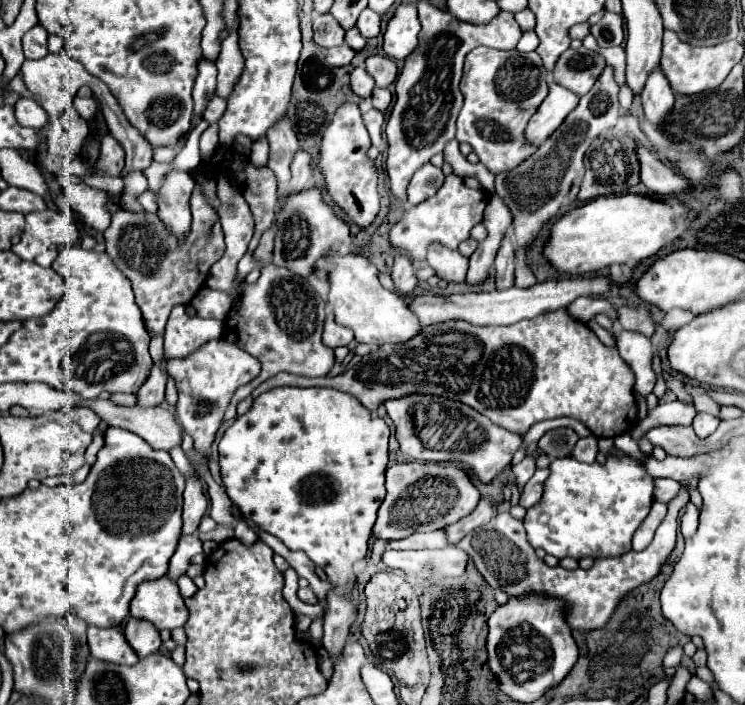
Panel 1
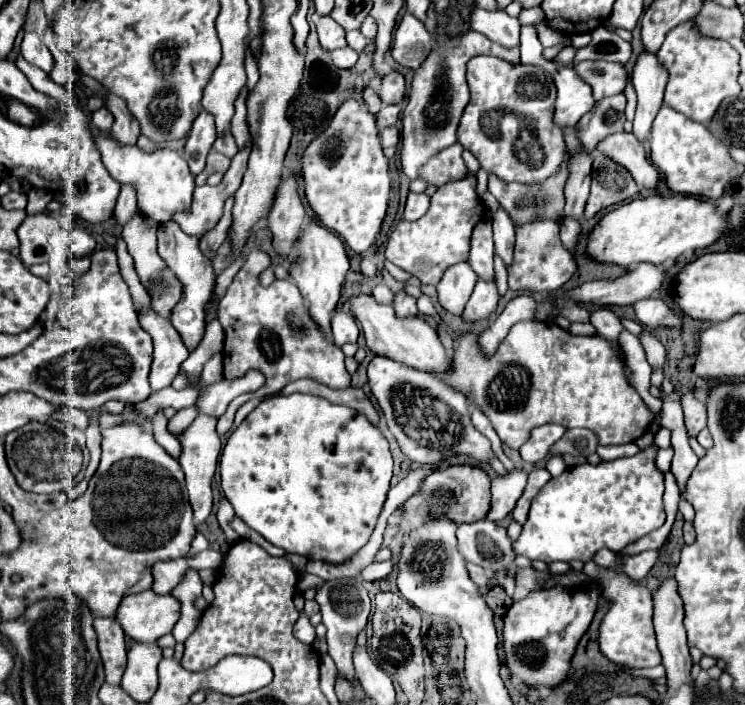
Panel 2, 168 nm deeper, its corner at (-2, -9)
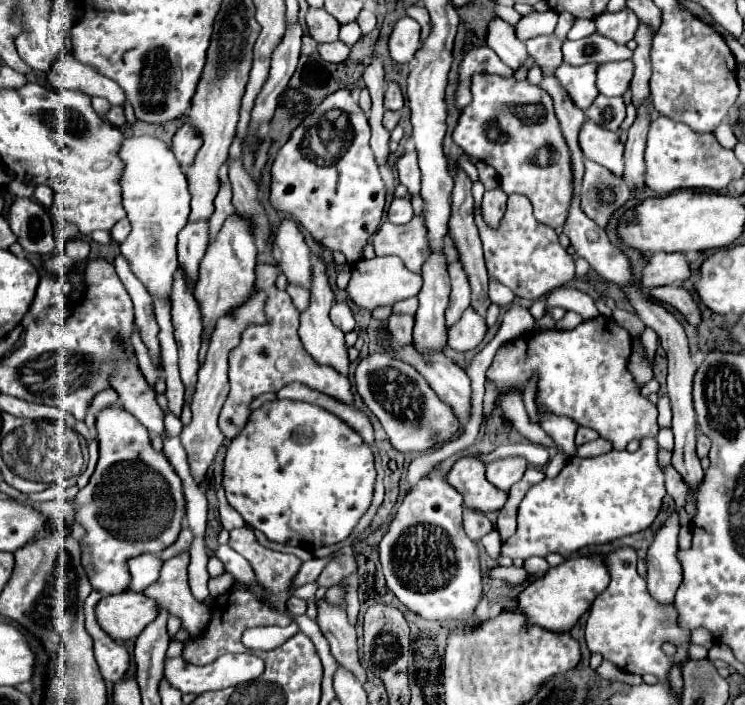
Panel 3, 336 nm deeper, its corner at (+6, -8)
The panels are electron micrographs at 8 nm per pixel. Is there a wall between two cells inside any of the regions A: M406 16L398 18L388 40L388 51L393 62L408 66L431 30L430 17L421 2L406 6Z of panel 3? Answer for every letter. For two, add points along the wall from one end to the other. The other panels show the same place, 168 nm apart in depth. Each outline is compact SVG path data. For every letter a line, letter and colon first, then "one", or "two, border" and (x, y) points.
A: two, border (406, 16), (410, 16), (419, 25), (419, 33), (422, 39)

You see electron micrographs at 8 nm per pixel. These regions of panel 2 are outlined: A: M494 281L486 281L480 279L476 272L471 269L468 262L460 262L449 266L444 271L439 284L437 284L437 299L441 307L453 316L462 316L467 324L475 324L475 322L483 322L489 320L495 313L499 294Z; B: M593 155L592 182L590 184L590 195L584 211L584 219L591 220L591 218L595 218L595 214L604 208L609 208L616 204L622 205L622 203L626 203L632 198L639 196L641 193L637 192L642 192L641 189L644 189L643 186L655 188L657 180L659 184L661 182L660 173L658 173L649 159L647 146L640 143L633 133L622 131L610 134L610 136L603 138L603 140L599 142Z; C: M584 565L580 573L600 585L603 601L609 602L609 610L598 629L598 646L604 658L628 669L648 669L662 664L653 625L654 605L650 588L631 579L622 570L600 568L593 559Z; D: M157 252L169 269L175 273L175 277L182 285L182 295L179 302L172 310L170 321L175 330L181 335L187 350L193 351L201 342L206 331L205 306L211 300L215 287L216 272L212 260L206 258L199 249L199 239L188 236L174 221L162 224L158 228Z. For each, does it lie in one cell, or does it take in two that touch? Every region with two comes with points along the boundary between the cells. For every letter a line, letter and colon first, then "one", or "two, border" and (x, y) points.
A: two, border (480, 279), (475, 283), (462, 311), (462, 315)
B: two, border (596, 151), (600, 151), (621, 165), (641, 188)
C: one
D: one

